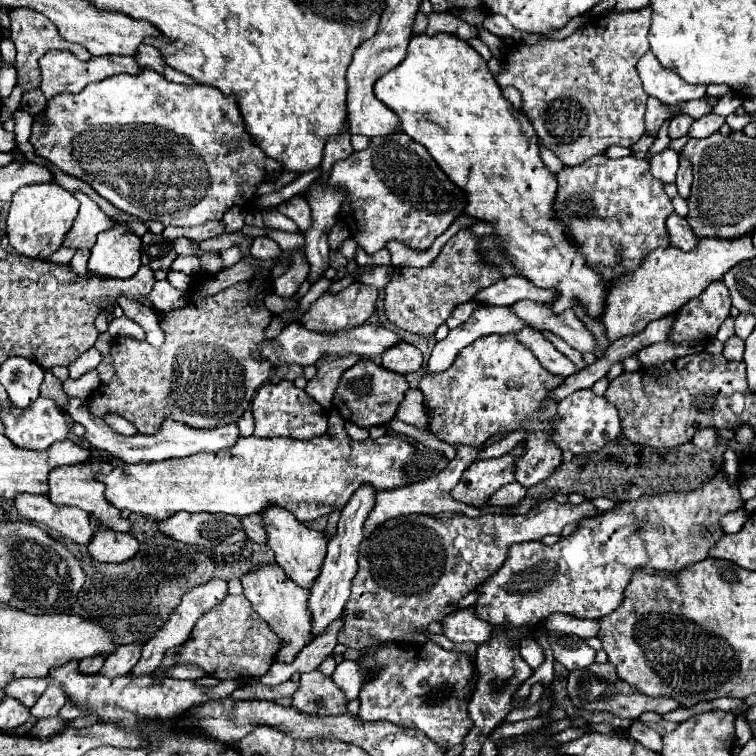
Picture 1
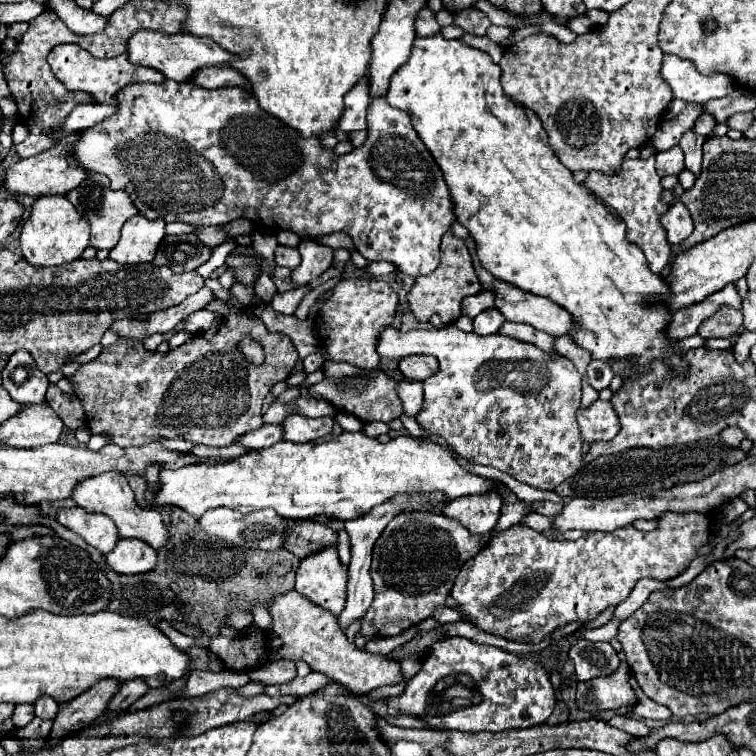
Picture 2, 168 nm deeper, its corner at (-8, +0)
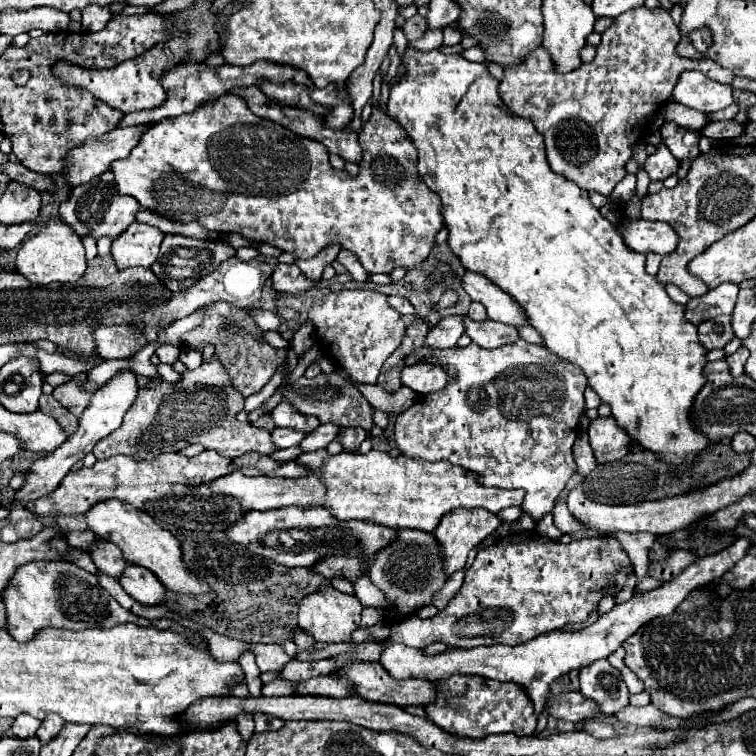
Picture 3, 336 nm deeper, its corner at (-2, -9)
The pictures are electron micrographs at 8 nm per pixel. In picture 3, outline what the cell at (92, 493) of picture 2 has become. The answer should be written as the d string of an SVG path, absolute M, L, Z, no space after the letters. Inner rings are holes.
M102 500L98 504L92 504L90 510L84 514L88 528L96 536L106 536L110 542L118 544L126 562L138 564L148 568L158 576L158 580L170 588L172 592L184 592L184 594L202 594L208 592L208 586L202 584L184 564L182 564L182 552L180 552L180 542L172 532L160 528L154 518L124 500Z

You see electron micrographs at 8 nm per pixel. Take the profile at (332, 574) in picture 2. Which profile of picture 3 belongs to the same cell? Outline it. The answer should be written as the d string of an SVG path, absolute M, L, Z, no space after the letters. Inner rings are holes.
M322 588L322 592L312 592L302 600L298 610L298 624L300 628L308 630L318 642L344 642L350 640L350 634L360 624L360 612L362 604L358 604L358 598L354 594L344 594L336 588Z

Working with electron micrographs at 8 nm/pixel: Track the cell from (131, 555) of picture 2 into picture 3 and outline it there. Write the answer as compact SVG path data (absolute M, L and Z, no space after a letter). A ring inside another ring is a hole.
M128 564L126 572L122 572L122 580L118 580L126 594L130 594L140 604L160 604L164 600L164 588L158 584L158 578L146 568L134 568Z

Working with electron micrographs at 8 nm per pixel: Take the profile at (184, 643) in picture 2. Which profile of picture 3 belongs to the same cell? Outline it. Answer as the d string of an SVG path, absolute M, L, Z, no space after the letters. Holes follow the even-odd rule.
M40 560L18 568L8 588L2 592L6 606L6 632L18 642L26 642L42 628L112 628L120 622L136 622L142 626L140 616L122 608L100 584L98 578L66 560Z

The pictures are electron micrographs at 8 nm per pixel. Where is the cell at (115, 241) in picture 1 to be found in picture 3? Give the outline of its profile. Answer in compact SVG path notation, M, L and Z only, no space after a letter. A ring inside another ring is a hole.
M136 220L118 236L118 240L112 242L114 264L122 270L132 266L150 268L158 258L162 240L164 232L158 232L158 228L150 224L138 224Z

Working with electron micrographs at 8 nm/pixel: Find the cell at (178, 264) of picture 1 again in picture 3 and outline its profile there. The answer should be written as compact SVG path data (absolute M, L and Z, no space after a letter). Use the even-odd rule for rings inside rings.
M252 310L252 320L262 328L262 330L278 330L278 324L280 324L280 318L270 312L270 310Z

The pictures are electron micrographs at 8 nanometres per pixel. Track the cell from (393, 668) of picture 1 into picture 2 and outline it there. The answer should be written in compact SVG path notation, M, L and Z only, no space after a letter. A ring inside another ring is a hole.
M446 637L432 645L424 667L414 675L404 695L388 699L390 715L410 713L434 729L506 731L546 723L556 705L554 689L540 665L498 647L476 645L462 637Z

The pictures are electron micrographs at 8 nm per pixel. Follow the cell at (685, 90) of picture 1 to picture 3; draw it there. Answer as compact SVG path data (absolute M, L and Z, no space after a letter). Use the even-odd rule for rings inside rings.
M696 70L682 72L678 84L674 86L672 98L674 102L700 112L718 112L734 102L732 86L714 82Z

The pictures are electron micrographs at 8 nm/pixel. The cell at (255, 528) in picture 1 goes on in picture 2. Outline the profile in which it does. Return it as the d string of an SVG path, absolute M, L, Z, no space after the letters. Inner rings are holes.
M290 521L288 523L288 549L296 557L304 559L312 553L322 551L324 547L334 547L338 543L338 533L322 523L308 521Z

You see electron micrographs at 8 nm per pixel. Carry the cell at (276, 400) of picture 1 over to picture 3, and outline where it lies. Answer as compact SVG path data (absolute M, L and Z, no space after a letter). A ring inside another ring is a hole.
M320 424L314 432L306 434L306 438L300 444L300 450L310 452L310 450L326 448L338 436L338 430L340 430L340 426L336 426L336 424Z

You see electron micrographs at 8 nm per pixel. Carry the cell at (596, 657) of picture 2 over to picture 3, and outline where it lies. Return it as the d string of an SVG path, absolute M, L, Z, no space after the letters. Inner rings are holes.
M596 660L594 664L580 668L580 690L586 698L594 698L608 716L622 710L630 696L620 670L608 660Z

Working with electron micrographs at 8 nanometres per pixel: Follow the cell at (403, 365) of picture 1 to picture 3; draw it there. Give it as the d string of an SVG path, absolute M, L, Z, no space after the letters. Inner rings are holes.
M414 364L402 368L402 384L412 388L416 394L424 396L430 392L438 392L444 388L448 376L440 366L434 364Z

